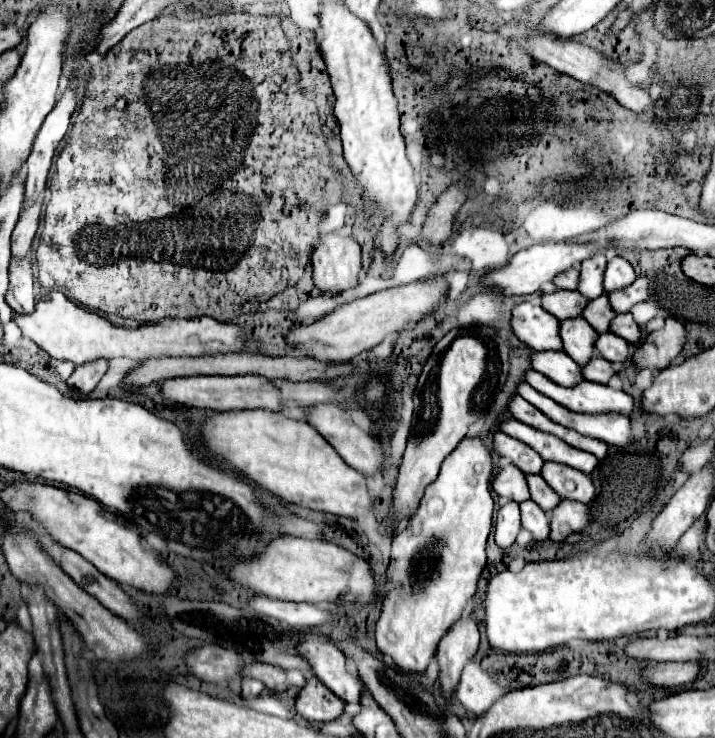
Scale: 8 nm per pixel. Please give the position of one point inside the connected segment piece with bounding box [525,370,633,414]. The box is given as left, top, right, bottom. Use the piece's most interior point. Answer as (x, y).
(594, 398)

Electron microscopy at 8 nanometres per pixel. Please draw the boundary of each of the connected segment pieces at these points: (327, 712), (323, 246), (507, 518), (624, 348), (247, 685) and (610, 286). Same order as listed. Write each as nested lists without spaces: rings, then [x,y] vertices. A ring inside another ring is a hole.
[[[315,676],[307,680],[295,698],[295,710],[309,722],[329,722],[343,714],[345,702],[337,698],[325,684],[321,684]]]
[[[325,234],[311,254],[313,282],[321,292],[341,294],[359,284],[361,248],[351,236]]]
[[[507,502],[497,512],[497,522],[495,522],[495,542],[497,542],[497,546],[499,548],[509,548],[515,542],[519,530],[521,530],[519,504],[517,502]]]
[[[599,334],[595,350],[609,362],[625,362],[629,358],[629,344],[615,334]]]
[[[243,678],[243,684],[241,684],[241,694],[247,698],[247,696],[257,696],[263,692],[263,684],[259,680],[251,680],[251,678]]]
[[[611,256],[603,274],[603,286],[605,292],[613,292],[613,290],[621,290],[625,286],[629,286],[633,280],[637,278],[637,274],[633,272],[633,266],[621,258],[621,256]]]

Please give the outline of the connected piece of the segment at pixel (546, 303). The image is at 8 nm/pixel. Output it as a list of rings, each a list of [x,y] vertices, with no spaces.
[[[555,290],[551,294],[541,294],[541,306],[559,320],[581,316],[581,310],[587,306],[587,298],[575,290]]]

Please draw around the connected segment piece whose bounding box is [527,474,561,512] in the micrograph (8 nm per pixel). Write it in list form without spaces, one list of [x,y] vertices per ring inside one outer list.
[[[527,476],[527,484],[529,484],[529,492],[531,492],[531,500],[537,502],[545,512],[551,512],[557,504],[559,504],[559,496],[553,494],[553,490],[547,486],[547,482],[541,476]]]

